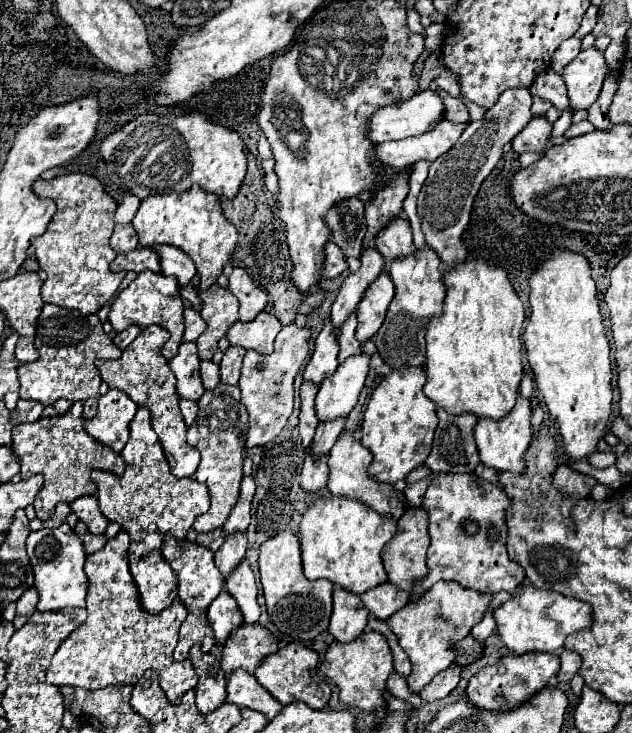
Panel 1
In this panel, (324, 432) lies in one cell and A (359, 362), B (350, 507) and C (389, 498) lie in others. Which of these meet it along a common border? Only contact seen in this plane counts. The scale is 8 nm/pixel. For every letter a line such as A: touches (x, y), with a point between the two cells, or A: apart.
A: touches (333, 419)
B: apart
C: touches (336, 440)

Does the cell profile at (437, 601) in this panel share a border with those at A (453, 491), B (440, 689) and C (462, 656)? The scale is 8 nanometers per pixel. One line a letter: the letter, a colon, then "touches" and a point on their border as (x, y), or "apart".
A: touches (457, 584)
B: touches (434, 676)
C: touches (453, 649)

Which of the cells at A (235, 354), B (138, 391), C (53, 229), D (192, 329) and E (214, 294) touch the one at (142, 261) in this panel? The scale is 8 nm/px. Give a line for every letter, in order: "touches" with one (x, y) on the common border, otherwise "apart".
A: apart
B: apart
C: touches (112, 270)
D: apart
E: apart

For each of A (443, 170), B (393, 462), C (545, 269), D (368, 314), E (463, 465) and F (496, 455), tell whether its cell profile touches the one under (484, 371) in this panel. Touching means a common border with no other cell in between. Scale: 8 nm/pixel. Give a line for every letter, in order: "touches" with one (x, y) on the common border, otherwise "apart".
A: touches (457, 263)
B: touches (423, 389)
C: touches (523, 346)
D: apart
E: touches (457, 413)
F: touches (502, 416)

